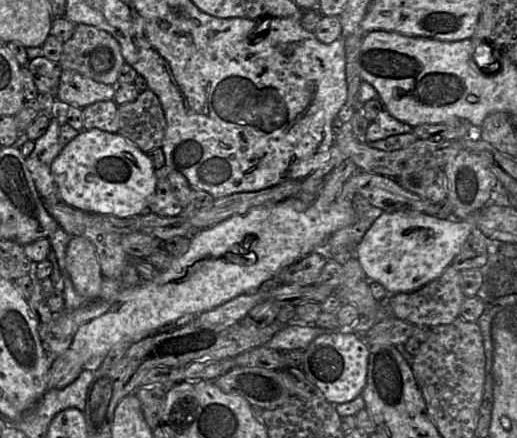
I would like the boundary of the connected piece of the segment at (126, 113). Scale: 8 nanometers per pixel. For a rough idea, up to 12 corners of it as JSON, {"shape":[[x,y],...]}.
{"shape":[[146,89],[118,105],[118,134],[147,153],[162,146],[166,119]]}

